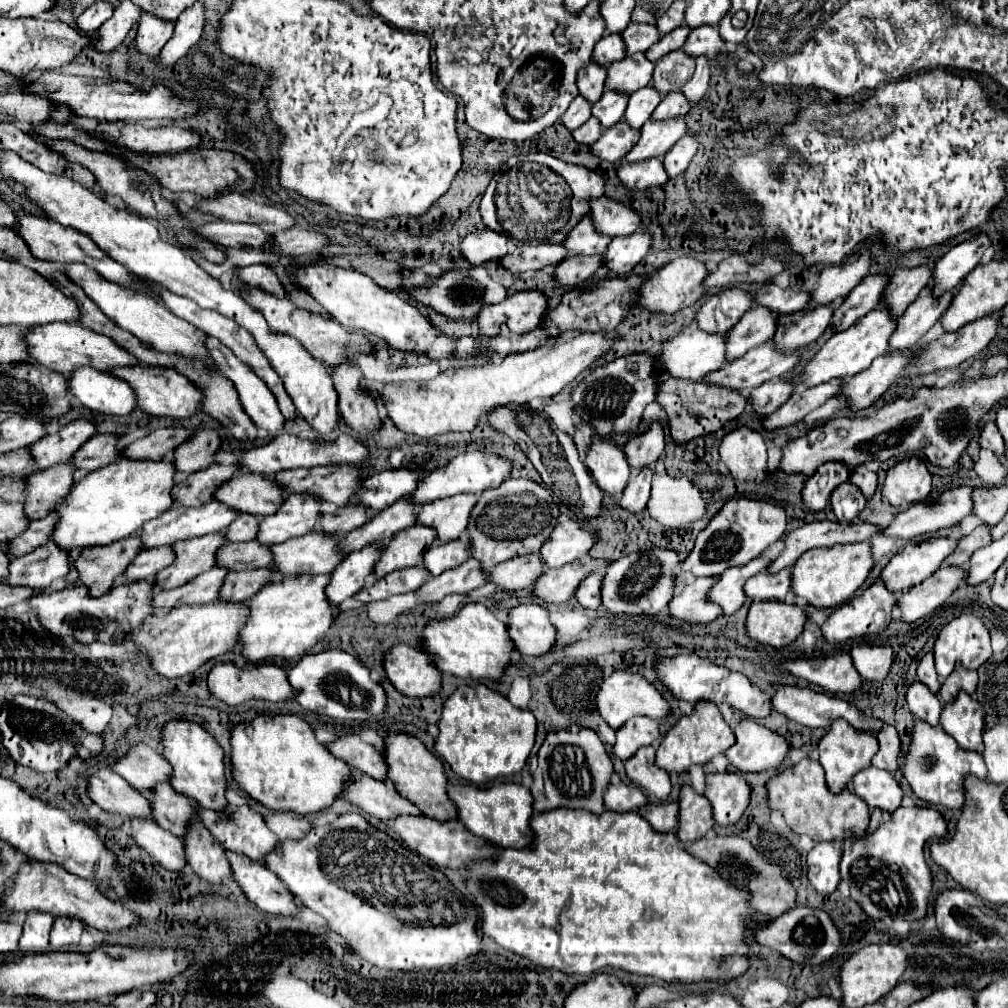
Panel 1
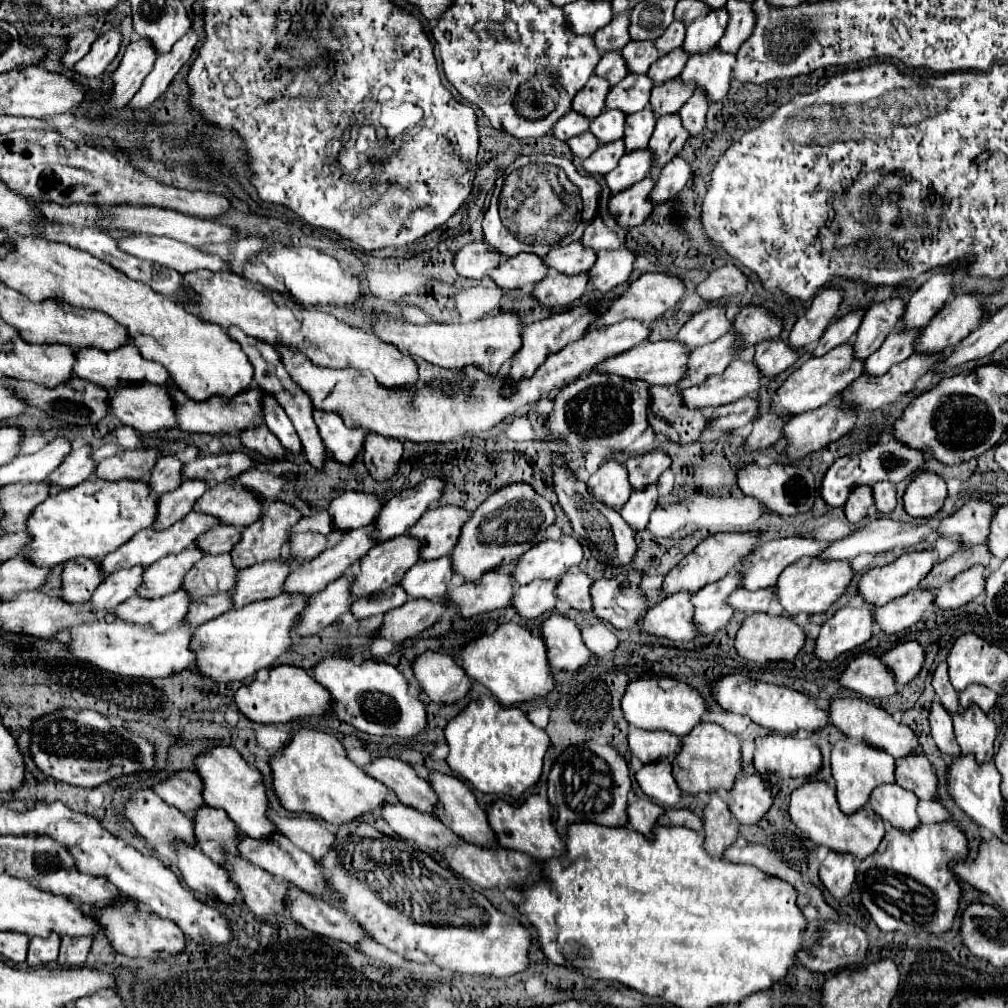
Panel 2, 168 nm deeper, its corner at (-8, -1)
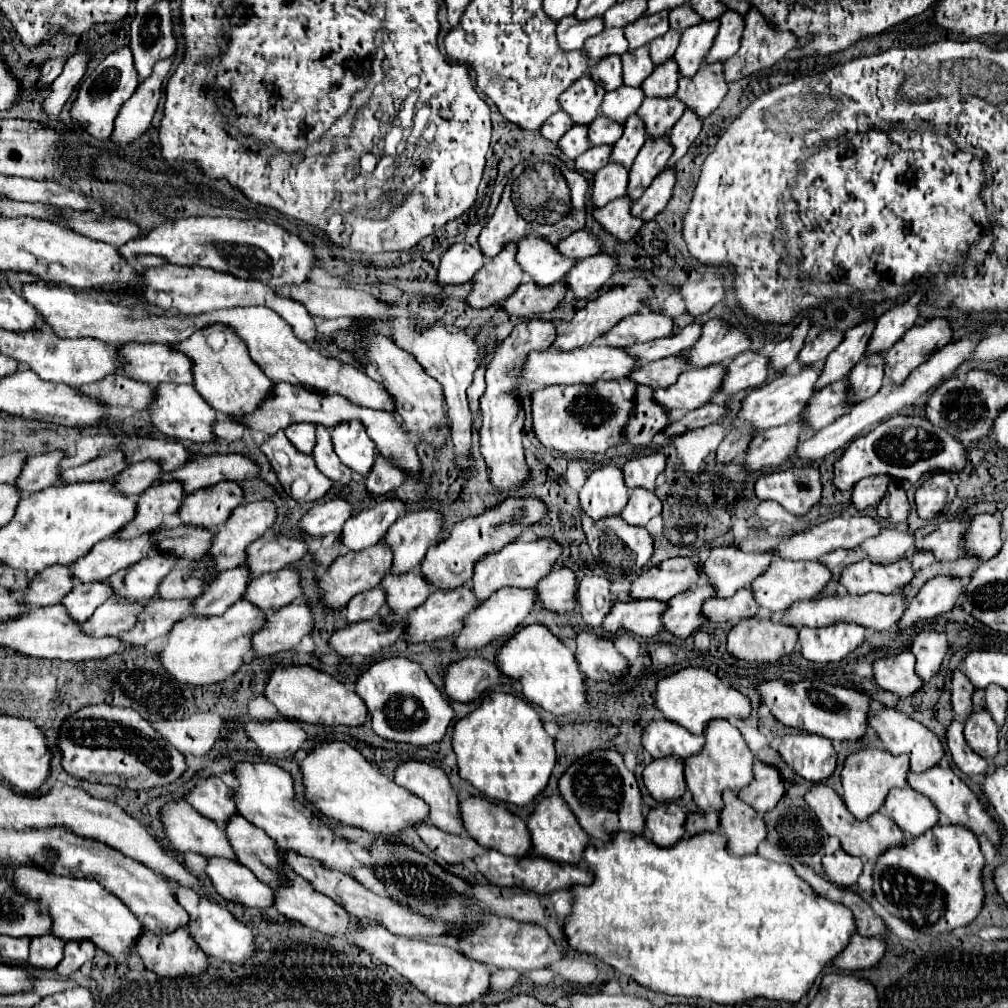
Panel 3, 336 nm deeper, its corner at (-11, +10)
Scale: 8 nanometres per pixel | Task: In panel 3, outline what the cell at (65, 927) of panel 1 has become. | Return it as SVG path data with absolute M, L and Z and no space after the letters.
M67 942L65 944L65 958L57 966L59 976L61 978L69 978L85 962L93 960L93 956L95 956L95 946L91 942Z

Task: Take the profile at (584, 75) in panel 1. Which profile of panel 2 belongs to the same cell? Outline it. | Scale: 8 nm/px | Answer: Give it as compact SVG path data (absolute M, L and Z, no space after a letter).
M592 73L592 77L588 79L588 83L584 85L584 89L574 97L572 105L574 111L594 119L604 111L604 99L608 95L608 81L604 81L602 77L596 77L596 73Z

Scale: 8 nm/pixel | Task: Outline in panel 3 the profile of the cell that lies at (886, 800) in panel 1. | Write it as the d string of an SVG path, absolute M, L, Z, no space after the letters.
M909 786L891 790L885 800L885 812L909 838L917 838L939 824L939 810L935 804Z

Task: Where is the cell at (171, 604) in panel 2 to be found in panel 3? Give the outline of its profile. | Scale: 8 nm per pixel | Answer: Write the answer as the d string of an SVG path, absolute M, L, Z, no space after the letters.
M109 598L95 610L95 614L83 622L83 632L91 638L103 638L103 636L121 636L123 632L131 630L137 622L139 610L147 602L127 602L121 598Z

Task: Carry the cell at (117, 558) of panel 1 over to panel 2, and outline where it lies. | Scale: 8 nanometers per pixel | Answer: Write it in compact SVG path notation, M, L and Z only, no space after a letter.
M76 557L76 561L64 563L62 599L68 603L86 603L92 593L104 581L100 577L100 569L96 569L96 561L86 561L86 557Z

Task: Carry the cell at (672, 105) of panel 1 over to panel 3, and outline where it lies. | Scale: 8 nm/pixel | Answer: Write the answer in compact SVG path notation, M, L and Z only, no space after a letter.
M647 138L645 146L637 154L631 170L629 170L629 184L627 184L627 196L631 202L639 200L641 194L647 190L647 186L653 182L653 178L665 168L667 158L671 156L671 144L669 138Z

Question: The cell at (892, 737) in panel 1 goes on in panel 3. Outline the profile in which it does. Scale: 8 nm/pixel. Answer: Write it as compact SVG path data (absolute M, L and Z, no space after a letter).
M933 766L931 770L923 772L923 774L913 774L909 772L909 786L921 794L925 794L931 802L935 802L935 806L939 808L939 812L943 816L949 818L951 824L959 824L969 828L971 832L975 832L977 836L987 836L987 840L999 848L1001 846L1001 832L999 832L999 824L993 820L993 816L989 816L989 812L985 810L983 802L973 794L973 790L959 778L953 774L951 768L941 768L941 766Z

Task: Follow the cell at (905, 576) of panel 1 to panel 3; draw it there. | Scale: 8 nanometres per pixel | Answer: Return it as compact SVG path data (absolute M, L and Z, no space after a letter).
M907 558L887 564L887 566L879 566L879 564L871 564L871 560L861 560L855 564L849 564L841 570L841 578L839 582L845 586L845 590L849 594L861 596L861 594L869 594L869 592L879 592L879 594L893 594L899 588L907 586L913 578L913 570L911 564L907 562Z

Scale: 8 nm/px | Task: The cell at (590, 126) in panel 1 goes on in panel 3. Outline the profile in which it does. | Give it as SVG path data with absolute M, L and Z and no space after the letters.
M573 126L559 142L557 142L559 150L569 158L575 160L577 156L581 156L591 144L587 142L587 126Z

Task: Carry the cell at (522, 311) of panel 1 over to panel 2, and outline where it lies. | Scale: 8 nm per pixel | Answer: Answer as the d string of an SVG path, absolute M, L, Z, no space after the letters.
M504 311L492 317L470 323L426 323L414 325L404 319L370 317L374 335L386 343L396 345L412 357L422 357L434 365L448 369L462 369L464 365L476 365L488 373L498 373L500 367L518 353L522 345L522 321L516 311Z

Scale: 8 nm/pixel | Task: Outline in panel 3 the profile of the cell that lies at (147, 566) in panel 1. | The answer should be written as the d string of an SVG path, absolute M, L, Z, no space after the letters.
M93 582L93 584L75 584L73 590L63 598L63 606L73 622L83 624L95 608L99 608L107 598L111 598L111 586L105 582Z

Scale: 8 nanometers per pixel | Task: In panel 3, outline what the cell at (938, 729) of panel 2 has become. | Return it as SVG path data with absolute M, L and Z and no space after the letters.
M953 720L949 730L947 730L947 744L949 744L949 750L951 750L951 756L953 756L953 762L955 766L967 774L967 776L977 776L977 774L987 774L989 772L989 764L985 758L977 756L965 742L965 736L963 736L963 724L959 720Z

